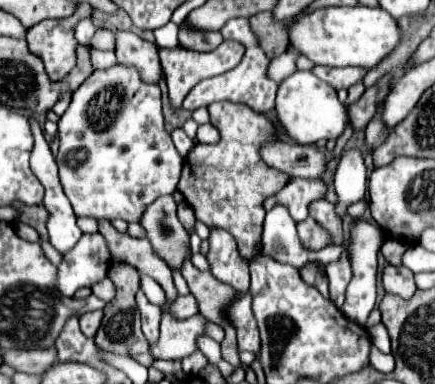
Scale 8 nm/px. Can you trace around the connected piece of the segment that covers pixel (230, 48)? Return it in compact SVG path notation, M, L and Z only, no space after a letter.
M224 39L214 51L210 53L198 53L198 51L192 51L192 49L186 49L182 45L174 47L174 49L164 49L160 47L158 49L160 53L160 61L162 61L162 71L164 71L164 79L166 79L166 85L168 85L168 93L170 93L170 103L174 109L178 109L184 101L184 97L188 95L188 91L200 81L200 79L206 79L206 77L214 77L214 75L220 75L220 73L226 73L228 69L236 67L244 55L244 47L232 39Z

